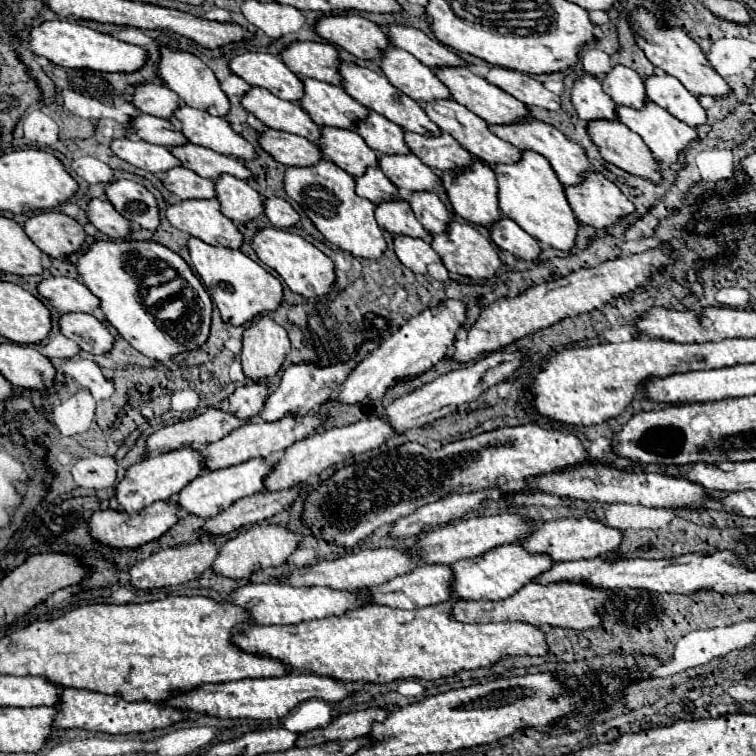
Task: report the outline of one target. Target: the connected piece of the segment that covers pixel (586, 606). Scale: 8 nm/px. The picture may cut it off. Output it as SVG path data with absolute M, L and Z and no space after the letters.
M529 582L521 590L517 590L513 596L499 600L499 602L485 602L485 600L457 600L451 608L451 618L457 622L527 622L531 626L561 626L561 628L573 628L573 630L587 630L597 626L597 614L603 608L603 602L609 598L603 590L593 590L587 584L549 584L541 586L535 582Z

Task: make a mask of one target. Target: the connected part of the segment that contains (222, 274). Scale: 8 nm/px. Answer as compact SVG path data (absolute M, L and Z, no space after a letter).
M193 236L189 238L187 248L191 254L193 268L199 274L199 280L211 294L225 322L233 326L243 326L251 322L257 314L271 312L281 304L281 298L283 298L281 282L275 276L271 276L263 266L247 258L241 250L233 250L225 246L211 246Z

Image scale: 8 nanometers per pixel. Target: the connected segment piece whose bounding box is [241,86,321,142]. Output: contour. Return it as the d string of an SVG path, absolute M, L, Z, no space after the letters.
M253 86L241 98L241 106L249 114L253 114L257 120L261 120L267 128L291 132L291 134L303 136L311 142L317 142L319 136L321 136L319 126L313 124L309 114L297 102L281 100L265 88Z

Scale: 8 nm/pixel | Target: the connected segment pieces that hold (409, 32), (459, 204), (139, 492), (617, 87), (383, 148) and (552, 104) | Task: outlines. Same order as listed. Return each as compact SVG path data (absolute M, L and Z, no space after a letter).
M387 24L387 38L393 46L413 54L419 62L425 66L439 68L439 66L463 66L465 62L445 44L429 38L421 30L415 30L411 26L401 24Z
M475 160L473 162L473 168L467 168L467 170L445 170L441 174L441 184L449 196L449 202L455 210L455 214L459 214L461 218L465 218L467 222L473 222L473 224L481 224L481 226L487 226L487 224L493 224L501 212L499 212L499 204L497 204L497 180L495 180L495 174L491 170L491 166L483 164L481 160Z
M179 448L171 452L149 454L143 462L133 464L127 470L125 478L119 482L117 492L115 492L115 498L119 504L117 508L133 514L157 500L169 500L171 496L179 494L189 482L193 482L203 470L205 470L205 458L201 456L199 450L193 450L193 448Z
M621 64L613 66L613 70L603 78L603 90L613 98L615 104L631 108L643 108L643 102L647 100L639 74Z
M369 112L369 116L357 122L355 132L379 154L407 154L409 148L403 140L403 128L387 120L377 112Z
M493 66L487 74L487 82L499 86L501 90L505 90L507 94L511 94L513 98L517 98L519 102L523 102L527 106L557 110L561 104L557 94L549 92L541 82L533 80L529 74L523 74L517 70Z

